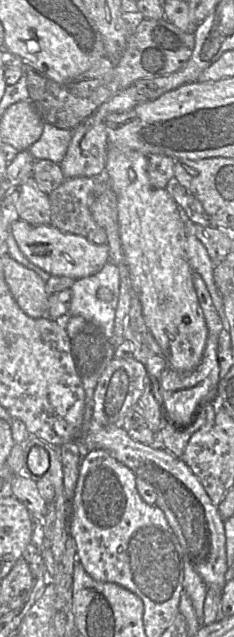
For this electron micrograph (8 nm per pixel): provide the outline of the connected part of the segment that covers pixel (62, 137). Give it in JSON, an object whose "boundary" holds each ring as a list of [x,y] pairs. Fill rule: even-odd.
{"boundary":[[[44,122],[43,133],[29,151],[35,159],[46,159],[58,165],[64,159],[73,130],[57,128]]]}

